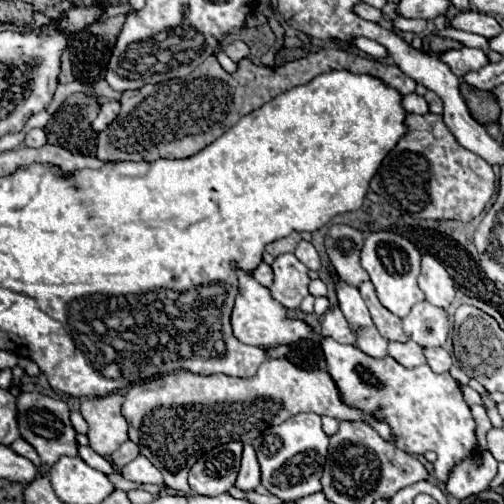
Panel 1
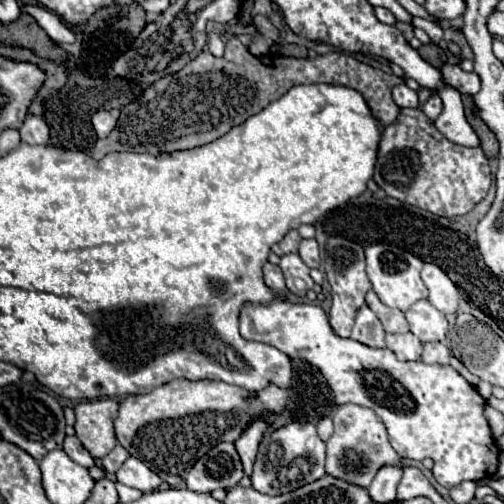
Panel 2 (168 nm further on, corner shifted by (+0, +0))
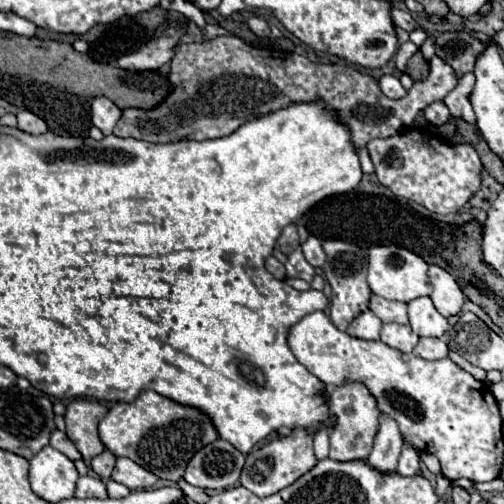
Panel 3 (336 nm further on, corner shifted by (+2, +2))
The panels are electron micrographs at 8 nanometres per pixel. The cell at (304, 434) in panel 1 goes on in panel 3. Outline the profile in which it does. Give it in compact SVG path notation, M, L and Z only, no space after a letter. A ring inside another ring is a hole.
M296 428L290 436L274 438L268 444L264 444L262 448L250 452L246 456L246 464L244 464L244 470L242 470L242 476L240 476L240 484L244 488L248 488L252 494L264 498L264 496L276 494L278 490L290 486L292 482L296 482L302 474L312 470L316 466L316 462L318 460L316 460L314 450L312 450L312 436L306 430Z

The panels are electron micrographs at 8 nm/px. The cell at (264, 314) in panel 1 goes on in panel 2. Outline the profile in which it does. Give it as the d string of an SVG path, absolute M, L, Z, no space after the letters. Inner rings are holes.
M276 292L274 298L272 298L272 302L268 302L268 304L244 304L244 306L242 306L242 310L240 310L240 334L242 334L244 340L270 344L270 346L282 350L284 354L288 354L290 358L300 358L300 360L306 360L306 362L314 364L314 366L324 374L324 378L328 380L328 386L330 386L332 392L334 392L334 402L336 402L338 406L342 406L342 404L358 404L358 406L372 408L372 410L380 416L380 420L382 420L384 426L386 426L388 440L390 440L392 448L394 448L402 458L412 458L412 460L432 458L432 460L434 460L432 474L434 474L434 478L436 478L438 484L442 484L442 486L446 486L446 488L452 488L452 486L456 486L456 484L460 484L460 482L464 482L464 480L482 480L482 478L488 478L488 476L492 476L492 474L496 472L496 466L498 466L498 448L496 448L496 444L494 444L494 440L492 440L490 426L488 426L488 422L486 422L486 418L484 418L484 414L482 414L484 400L480 398L480 394L478 394L452 366L428 366L428 364L424 364L424 362L400 362L400 360L394 356L394 352L388 350L388 348L370 348L370 346L364 346L364 344L360 344L360 342L356 342L356 340L340 338L340 336L336 336L334 330L330 328L328 316L326 316L326 312L324 312L320 306L314 306L314 304L294 304L294 302L290 302L290 300L288 300L284 294L280 294L280 292Z

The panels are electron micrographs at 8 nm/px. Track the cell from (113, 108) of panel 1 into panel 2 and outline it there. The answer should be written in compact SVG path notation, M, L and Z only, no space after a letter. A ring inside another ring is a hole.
M102 110L102 112L94 114L92 126L94 126L98 138L106 138L112 132L112 128L116 126L118 116L120 116L120 110Z

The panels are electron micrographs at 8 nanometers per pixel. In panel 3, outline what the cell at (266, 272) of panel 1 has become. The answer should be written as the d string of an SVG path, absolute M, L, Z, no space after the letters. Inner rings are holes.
M268 256L268 258L266 258L266 270L268 270L274 278L278 278L278 280L284 280L284 278L286 278L284 264L278 262L274 256Z

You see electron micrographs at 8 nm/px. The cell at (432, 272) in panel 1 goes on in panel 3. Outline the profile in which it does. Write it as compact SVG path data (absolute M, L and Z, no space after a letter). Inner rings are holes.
M435 264L428 265L428 274L430 274L432 286L434 286L434 292L430 298L436 306L436 310L446 318L458 316L462 310L462 304L466 300L464 292L460 290L460 286L452 278L452 274L448 274L446 270L442 270L440 266Z

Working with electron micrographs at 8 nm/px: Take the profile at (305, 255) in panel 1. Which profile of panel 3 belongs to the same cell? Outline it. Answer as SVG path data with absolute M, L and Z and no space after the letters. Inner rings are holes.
M310 236L304 244L302 244L302 250L304 250L304 256L306 260L312 264L312 266L324 266L326 262L326 254L322 250L322 244L316 236Z

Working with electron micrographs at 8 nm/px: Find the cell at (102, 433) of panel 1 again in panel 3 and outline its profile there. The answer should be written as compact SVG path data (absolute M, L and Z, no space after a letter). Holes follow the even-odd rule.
M72 400L66 406L66 436L74 442L86 462L104 452L104 444L98 438L98 422L106 412L108 408L96 400Z

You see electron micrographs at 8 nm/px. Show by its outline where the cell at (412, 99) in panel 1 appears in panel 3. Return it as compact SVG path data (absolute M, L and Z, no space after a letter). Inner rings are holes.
M384 74L378 80L378 84L380 84L380 90L384 92L384 96L388 96L388 98L404 98L406 96L406 90L402 88L400 80L392 74Z

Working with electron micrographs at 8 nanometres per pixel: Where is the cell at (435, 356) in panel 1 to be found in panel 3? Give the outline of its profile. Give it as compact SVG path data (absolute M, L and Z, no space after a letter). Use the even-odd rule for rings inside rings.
M420 338L420 342L414 348L414 354L426 360L438 360L448 356L448 344L440 338Z

